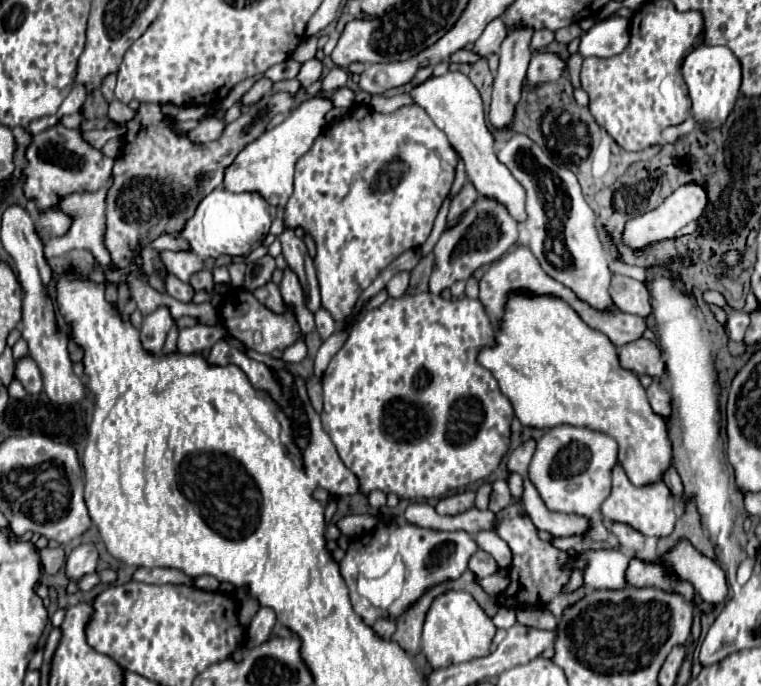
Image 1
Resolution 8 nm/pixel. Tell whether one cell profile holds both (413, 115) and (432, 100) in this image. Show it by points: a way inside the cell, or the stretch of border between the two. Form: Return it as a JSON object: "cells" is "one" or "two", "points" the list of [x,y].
{"cells":"two","points":[[410,101],[417,104],[417,106],[421,106],[429,115],[429,118],[433,120],[435,126],[447,135],[451,146],[457,151],[460,159]]}

